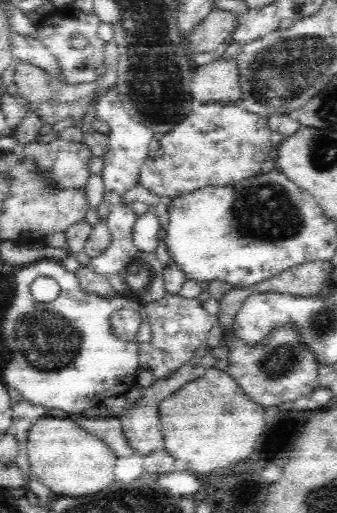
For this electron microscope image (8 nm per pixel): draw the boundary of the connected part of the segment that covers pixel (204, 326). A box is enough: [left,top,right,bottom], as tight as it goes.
[139,293,215,377]

